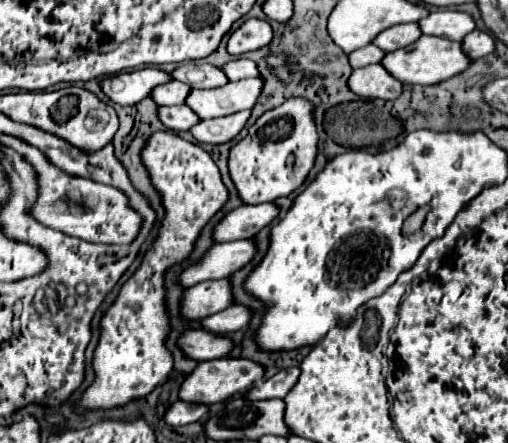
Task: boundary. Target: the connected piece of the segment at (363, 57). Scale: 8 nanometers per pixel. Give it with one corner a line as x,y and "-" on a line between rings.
367,45
359,51
349,53
349,63
351,63
353,69
357,69
357,67
367,67
367,65
373,65
373,63
381,63
383,57
385,57
385,51
381,51
375,45

